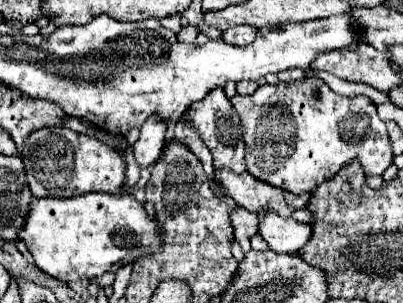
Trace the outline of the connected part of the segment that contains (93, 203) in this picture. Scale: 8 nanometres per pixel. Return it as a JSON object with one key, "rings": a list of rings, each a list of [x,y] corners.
{"rings":[[[85,193],[71,199],[33,199],[21,241],[33,253],[35,263],[47,275],[65,283],[97,279],[103,273],[135,263],[163,247],[161,225],[147,215],[145,207],[131,195]]]}

